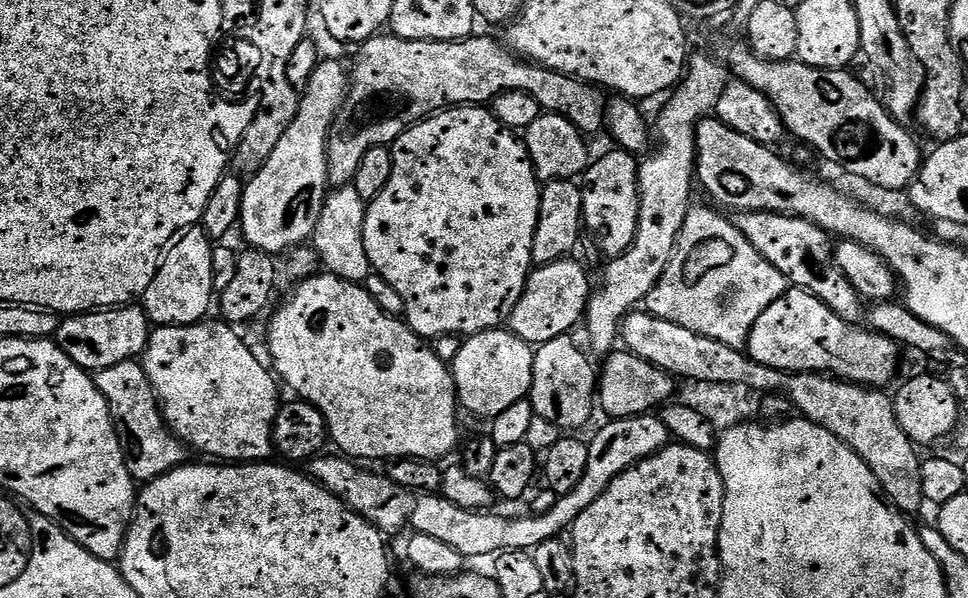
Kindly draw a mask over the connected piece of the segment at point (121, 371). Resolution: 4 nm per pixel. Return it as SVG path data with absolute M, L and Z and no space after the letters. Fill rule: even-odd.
M136 360L118 362L118 366L99 369L94 379L98 390L110 406L120 445L124 447L124 465L132 475L133 481L157 480L185 463L185 445L164 421L164 413L160 411L160 399L144 373L143 363Z

